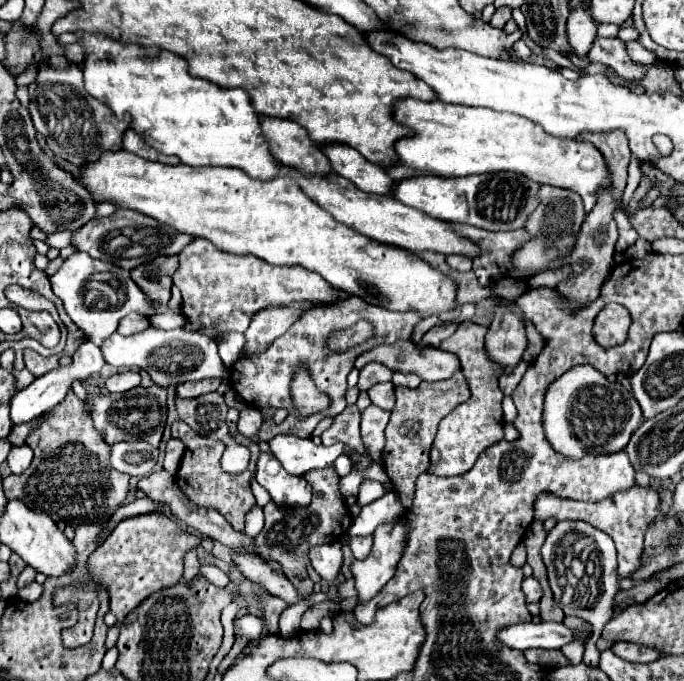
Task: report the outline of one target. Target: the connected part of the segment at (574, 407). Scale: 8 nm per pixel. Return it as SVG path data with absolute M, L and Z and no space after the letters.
M589 364L573 366L549 384L543 404L543 430L547 442L555 452L569 460L579 460L583 456L615 454L625 450L631 434L643 422L643 412L633 394L619 384L609 380L599 370Z

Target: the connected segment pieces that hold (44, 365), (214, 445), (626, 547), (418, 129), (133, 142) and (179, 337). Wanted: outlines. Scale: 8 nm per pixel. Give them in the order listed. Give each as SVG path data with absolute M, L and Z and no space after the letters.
M25 350L25 368L35 376L43 376L47 370L55 370L59 366L57 360L59 360L59 356L41 358L37 352Z
M229 410L227 412L227 426L229 426L229 432L231 432L231 438L243 446L247 446L251 450L251 462L249 462L249 468L243 472L243 474L227 474L223 472L219 460L221 460L221 454L223 454L223 448L225 444L219 442L219 440L209 440L207 436L199 436L193 428L189 428L185 422L177 420L173 422L171 426L171 436L177 436L183 440L185 444L185 454L183 454L183 460L181 460L181 466L179 466L179 472L177 472L177 478L179 478L179 488L181 492L197 506L207 506L207 508L213 508L217 510L219 514L225 516L225 520L235 528L235 530L243 530L245 526L245 516L249 510L253 510L255 506L255 496L251 492L251 480L253 480L253 474L255 474L255 462L257 462L257 456L259 456L259 446L253 444L251 440L245 440L243 436L237 434L237 418L239 418L239 412L237 410Z
M641 486L615 492L611 498L605 498L601 502L567 500L551 492L545 492L535 498L535 520L539 522L545 522L547 518L553 518L557 522L559 520L585 520L587 524L607 532L617 546L619 578L627 578L639 566L639 556L643 550L643 536L647 528L653 524L653 520L659 516L659 508L661 508L661 496L653 488L641 488Z
M397 98L391 114L397 124L409 128L413 134L395 142L399 164L405 164L417 172L431 172L443 178L457 178L469 174L485 174L509 170L531 178L537 184L551 184L569 188L581 194L585 212L595 206L595 192L601 186L609 186L607 166L601 152L577 140L555 138L547 134L539 124L509 112L495 112L491 108L471 108L459 104Z
M127 130L125 134L123 134L123 148L127 150L127 152L133 152L133 154L137 154L137 156L143 156L143 158L149 158L149 160L157 160L157 162L163 162L163 164L179 164L179 158L177 156L163 156L161 152L157 152L157 150L153 150L151 146L147 146L141 138L139 138L139 134L135 134L133 130Z
M147 328L145 332L133 336L111 334L101 344L101 352L107 364L127 370L147 370L155 384L159 386L177 386L187 380L203 380L203 378L223 378L227 368L217 354L217 344L211 338L203 338L203 334L187 334L181 328L175 330L153 330Z

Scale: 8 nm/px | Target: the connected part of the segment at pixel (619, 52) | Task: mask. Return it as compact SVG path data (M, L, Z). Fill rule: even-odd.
M597 36L591 50L589 60L605 64L613 68L623 78L641 78L645 74L643 66L633 62L625 52L625 42L619 38L601 38Z

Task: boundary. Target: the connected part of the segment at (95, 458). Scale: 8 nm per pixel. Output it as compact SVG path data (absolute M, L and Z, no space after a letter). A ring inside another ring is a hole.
M73 392L57 408L49 410L47 420L39 432L27 438L27 444L35 454L33 462L23 474L11 474L3 480L7 498L19 498L37 514L47 514L51 520L61 520L73 528L83 522L99 524L107 510L125 504L127 476L111 466L107 442L93 428L85 402Z

